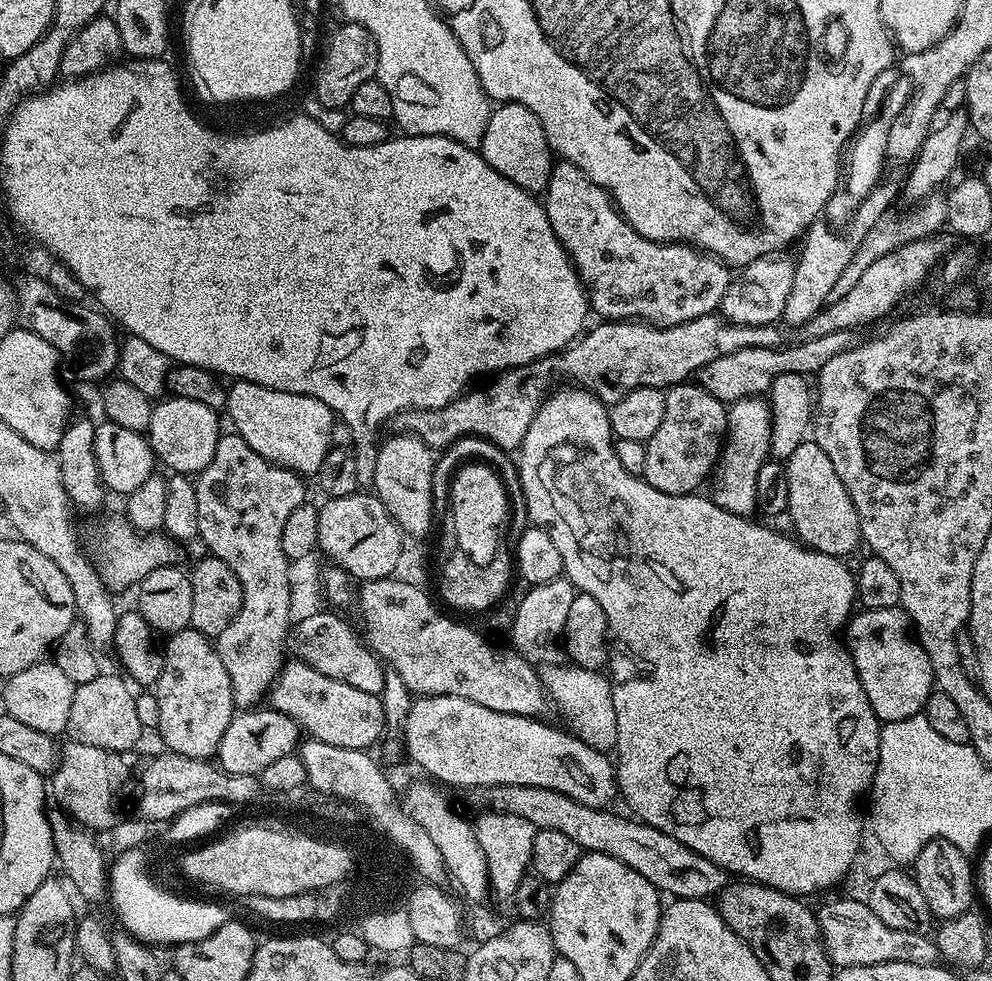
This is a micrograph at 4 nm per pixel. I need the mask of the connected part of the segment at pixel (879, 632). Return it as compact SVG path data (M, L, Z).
M897 606L886 610L857 611L846 625L846 643L858 670L862 690L866 690L866 698L870 698L870 706L881 722L889 724L923 713L924 703L934 691L932 667L930 658L926 658L926 650L922 650L919 640L910 631L908 614L903 608Z

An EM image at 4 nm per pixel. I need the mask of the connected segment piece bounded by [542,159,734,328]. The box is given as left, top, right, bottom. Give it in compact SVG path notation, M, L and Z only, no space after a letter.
M557 159L553 163L548 185L544 187L542 193L542 203L546 214L550 218L550 226L558 238L558 242L562 242L566 254L572 259L572 265L576 267L576 273L580 275L580 281L584 283L584 291L588 293L588 302L591 311L595 315L597 312L600 318L603 318L605 321L638 320L645 324L654 324L658 328L665 328L666 326L678 326L682 322L690 322L694 318L710 316L719 309L728 285L734 279L729 265L725 264L722 260L716 259L714 256L709 256L708 253L700 251L699 248L691 244L659 244L650 238L642 238L642 234L638 234L638 230L634 230L634 226L630 226L630 222L626 222L624 215L616 209L616 205L613 204L612 197L608 195L608 192L602 190L602 186L590 182L590 178L586 178L586 174L582 174L582 170L578 170L578 166L574 166L569 160Z

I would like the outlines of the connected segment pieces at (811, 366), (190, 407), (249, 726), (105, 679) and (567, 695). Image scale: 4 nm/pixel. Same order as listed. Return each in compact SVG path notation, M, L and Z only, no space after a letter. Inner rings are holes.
M838 330L834 334L826 334L822 338L813 340L801 339L800 344L792 344L789 348L777 346L775 348L743 348L734 350L734 354L726 354L722 358L716 358L698 373L698 383L707 392L714 394L714 398L725 402L741 400L747 396L760 396L767 393L780 374L787 372L801 372L803 374L819 373L830 358L842 354L851 348L854 343L853 333L849 330Z
M171 394L157 399L152 405L150 426L147 430L148 444L152 455L160 460L172 474L189 478L195 477L214 458L214 450L218 450L218 442L222 435L217 409L202 406L202 402L194 402L194 398L178 398Z
M271 706L264 707L240 710L233 715L215 755L222 770L230 774L256 776L260 769L270 766L270 762L278 762L278 758L286 758L297 751L302 740L300 725Z
M101 674L94 678L94 682L76 686L66 733L69 741L77 740L86 746L98 746L98 750L106 750L113 754L128 752L139 742L140 734L145 728L138 722L135 706L137 693L133 685L123 675L120 676Z
M557 662L539 669L540 681L544 683L544 690L548 693L551 703L555 707L556 704L560 707L561 714L572 723L570 725L571 731L581 740L585 740L587 744L594 746L600 752L615 749L618 718L614 718L614 694L612 693L611 679L603 671L595 668L578 668L565 664L564 662Z

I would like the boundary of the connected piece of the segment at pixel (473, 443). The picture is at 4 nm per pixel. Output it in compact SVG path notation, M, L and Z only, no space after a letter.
M463 436L462 438L458 438L449 448L445 448L439 453L436 468L432 472L433 513L437 517L447 517L449 515L449 497L452 495L452 480L456 476L456 471L459 468L463 468L466 464L485 464L488 468L494 469L508 492L507 531L509 533L513 532L513 534L525 532L530 527L530 521L528 519L528 507L526 506L526 498L522 490L520 470L517 461L509 453L504 452L498 446L494 446L494 442L490 442L486 438L478 438L477 436Z

